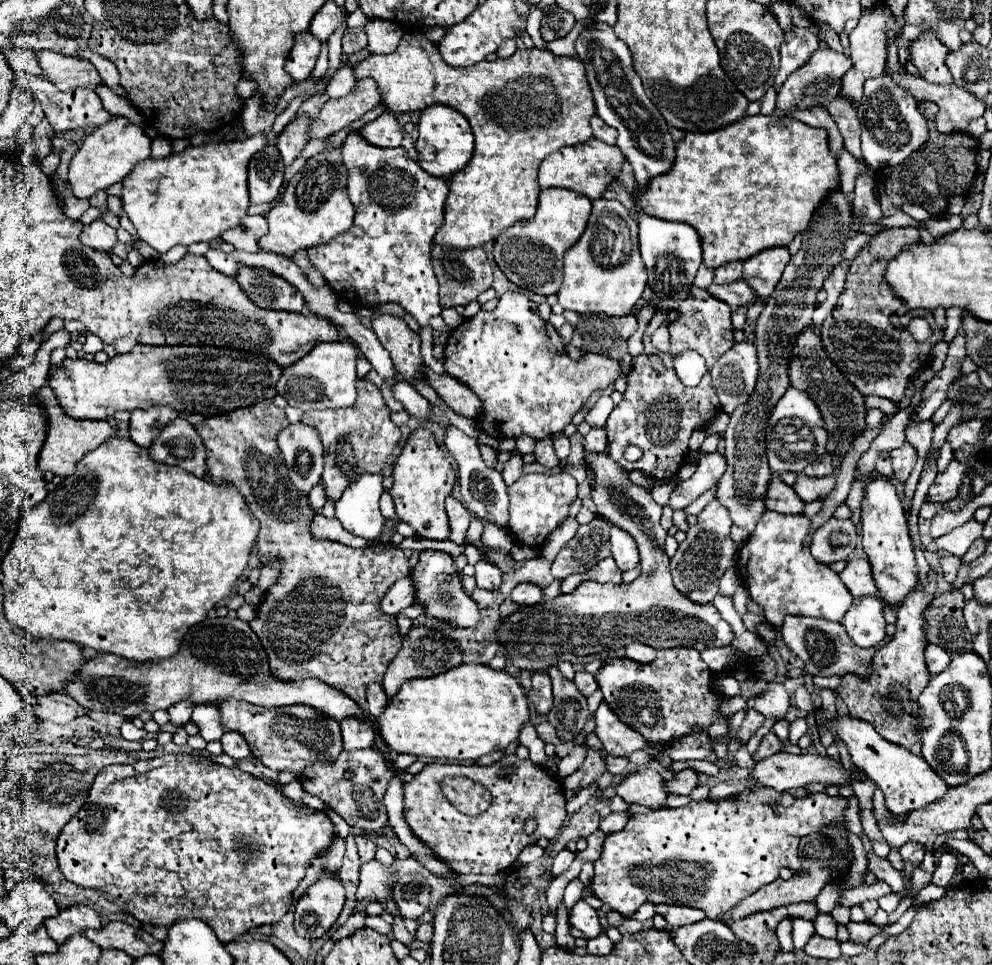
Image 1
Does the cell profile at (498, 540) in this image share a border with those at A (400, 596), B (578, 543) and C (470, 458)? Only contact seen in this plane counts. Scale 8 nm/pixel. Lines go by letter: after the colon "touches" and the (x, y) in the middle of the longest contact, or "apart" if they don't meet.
A: apart
B: apart
C: touches (493, 523)

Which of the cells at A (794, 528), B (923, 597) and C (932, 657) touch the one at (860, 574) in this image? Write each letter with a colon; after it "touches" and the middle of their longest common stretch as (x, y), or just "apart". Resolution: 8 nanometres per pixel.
A: touches (845, 586)
B: apart
C: apart

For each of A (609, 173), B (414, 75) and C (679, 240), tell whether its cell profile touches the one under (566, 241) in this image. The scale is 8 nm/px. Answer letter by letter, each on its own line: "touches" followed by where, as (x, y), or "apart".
A: touches (569, 189)
B: touches (521, 220)
C: apart

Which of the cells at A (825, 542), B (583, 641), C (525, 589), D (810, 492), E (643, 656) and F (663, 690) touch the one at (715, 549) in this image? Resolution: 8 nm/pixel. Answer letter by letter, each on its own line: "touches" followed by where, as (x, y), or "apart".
A: apart
B: touches (680, 591)
C: apart
D: apart
E: apart
F: apart

